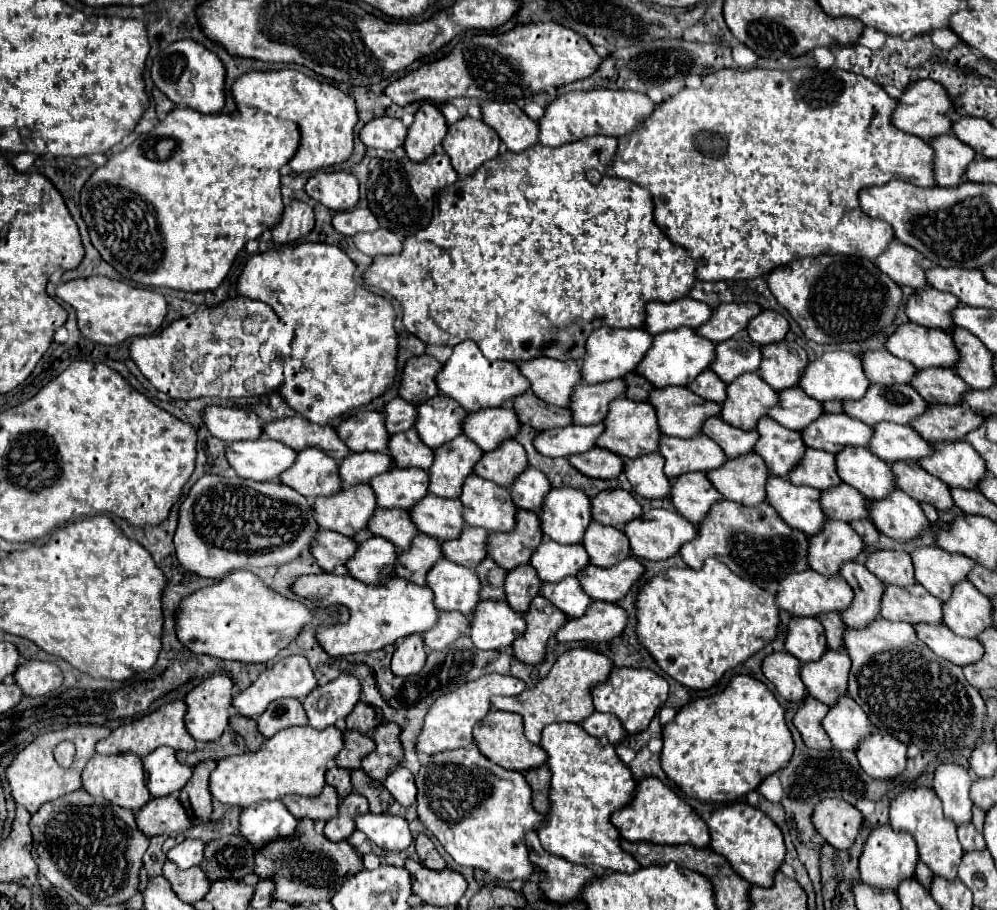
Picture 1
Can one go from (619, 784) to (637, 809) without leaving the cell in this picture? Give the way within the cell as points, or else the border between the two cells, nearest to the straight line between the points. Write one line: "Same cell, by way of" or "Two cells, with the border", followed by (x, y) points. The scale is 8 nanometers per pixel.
Two cells, with the border (620, 838), (619, 830), (611, 823), (610, 818), (615, 811), (622, 809), (627, 803), (631, 802), (631, 799), (634, 797), (636, 782)

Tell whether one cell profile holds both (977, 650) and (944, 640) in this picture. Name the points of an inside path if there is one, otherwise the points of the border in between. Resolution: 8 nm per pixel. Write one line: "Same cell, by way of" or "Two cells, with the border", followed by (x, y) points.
Same cell, by way of (961, 644)

